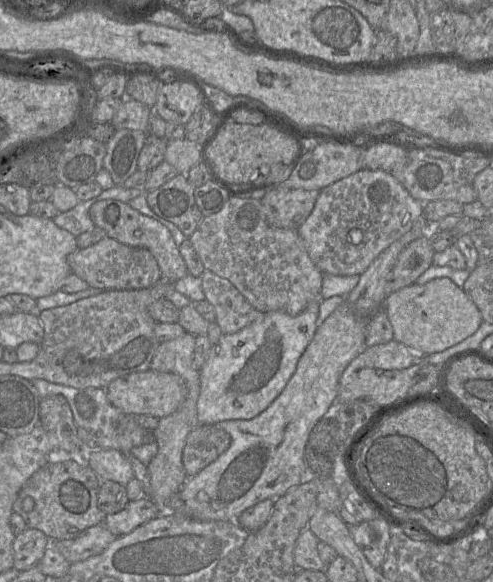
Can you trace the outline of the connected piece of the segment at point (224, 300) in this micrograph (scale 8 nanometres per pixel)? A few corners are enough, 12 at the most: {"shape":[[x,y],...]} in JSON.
{"shape":[[206,269],[205,299],[222,334],[265,314],[228,279]]}

